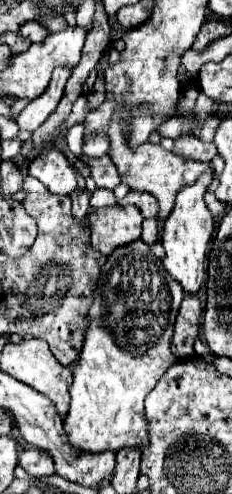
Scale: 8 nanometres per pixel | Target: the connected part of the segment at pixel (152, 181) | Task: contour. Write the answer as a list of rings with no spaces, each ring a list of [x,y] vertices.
[[[113,116],[107,126],[107,138],[111,144],[109,156],[119,170],[123,184],[127,184],[131,190],[143,190],[143,192],[153,194],[159,200],[159,218],[167,218],[173,208],[177,190],[181,190],[181,186],[187,186],[189,182],[195,182],[201,176],[201,170],[205,170],[205,164],[183,158],[179,154],[173,154],[173,152],[165,150],[161,144],[151,144],[151,142],[143,142],[133,150],[125,138],[123,128],[125,128],[123,118]]]

